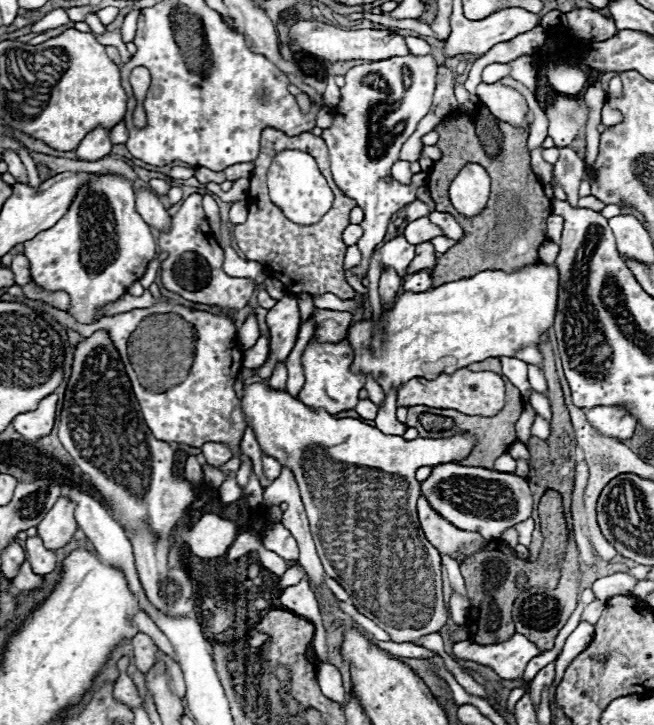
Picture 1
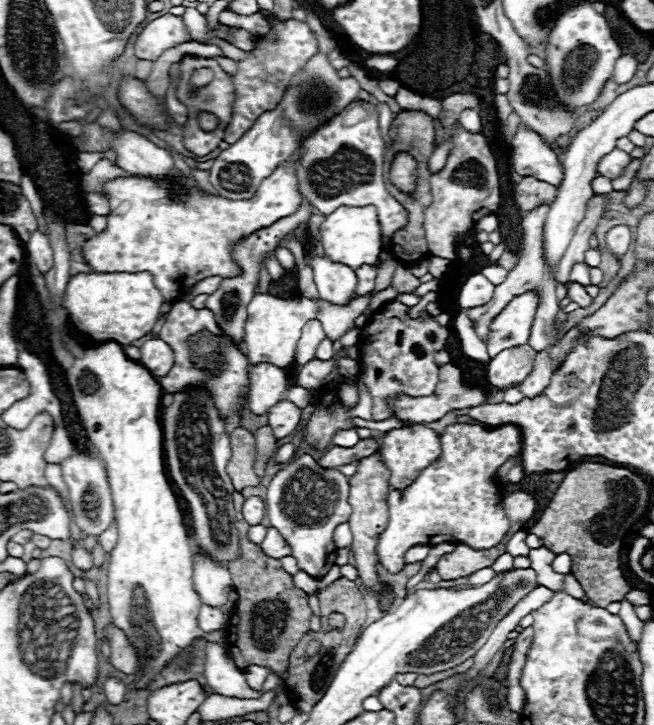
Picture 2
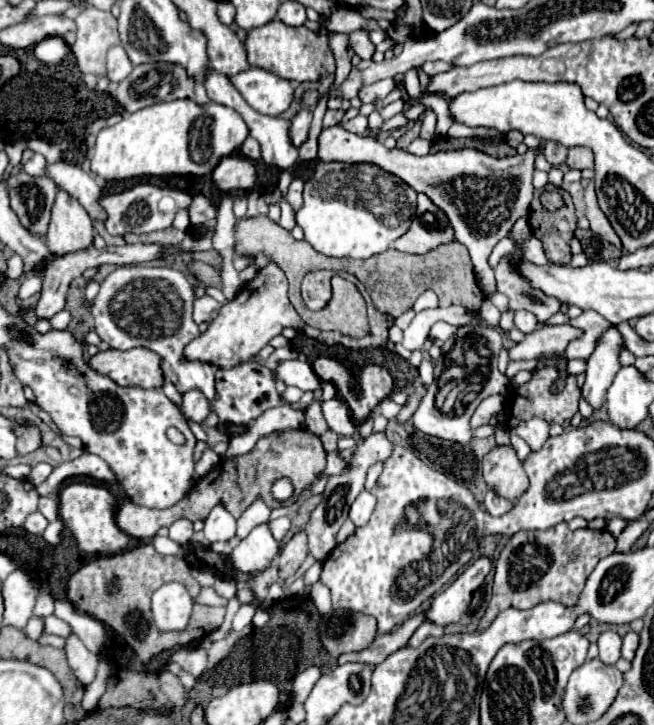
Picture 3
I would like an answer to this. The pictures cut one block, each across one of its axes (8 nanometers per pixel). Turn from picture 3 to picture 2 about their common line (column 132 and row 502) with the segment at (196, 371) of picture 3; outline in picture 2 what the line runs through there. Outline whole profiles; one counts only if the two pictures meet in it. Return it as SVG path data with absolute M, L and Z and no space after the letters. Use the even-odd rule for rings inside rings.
M310 454L284 464L284 468L270 480L264 500L270 526L274 526L290 544L300 570L314 578L324 576L334 566L336 546L332 542L332 532L338 524L348 522L348 490L348 476L344 476L338 468L322 468Z

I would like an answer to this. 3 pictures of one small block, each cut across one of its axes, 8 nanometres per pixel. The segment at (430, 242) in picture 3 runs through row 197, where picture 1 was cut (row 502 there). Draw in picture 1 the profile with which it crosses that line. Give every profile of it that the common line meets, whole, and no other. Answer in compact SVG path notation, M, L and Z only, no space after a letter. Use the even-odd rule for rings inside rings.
M424 498L418 500L418 518L420 518L420 526L426 534L426 538L440 552L444 552L448 556L454 556L462 544L468 544L476 538L482 538L478 532L476 534L474 532L464 532L464 530L458 530L456 526L448 524L448 520L444 520L436 512L432 512L430 504Z

